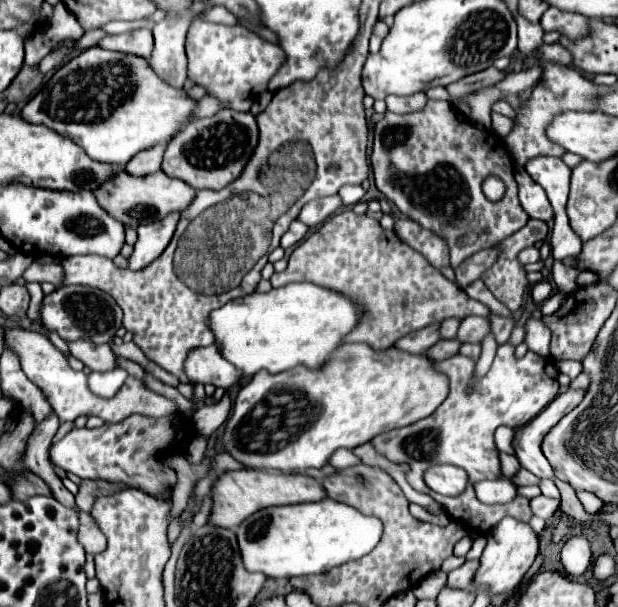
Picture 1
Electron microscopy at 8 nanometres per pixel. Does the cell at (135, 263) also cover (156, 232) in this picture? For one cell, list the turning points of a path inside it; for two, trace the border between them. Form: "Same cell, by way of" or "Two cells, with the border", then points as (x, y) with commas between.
Same cell, by way of (145, 248)

